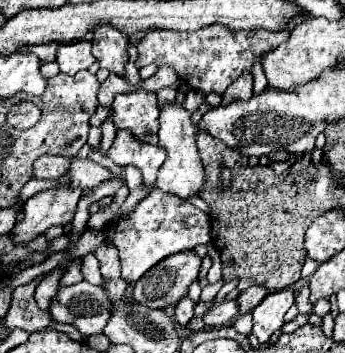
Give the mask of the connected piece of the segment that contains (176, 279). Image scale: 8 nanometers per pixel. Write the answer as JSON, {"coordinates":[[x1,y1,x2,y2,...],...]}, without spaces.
{"coordinates":[[194,251,162,259,134,283,134,301,150,309,176,305,188,293,190,283,198,279,200,263,202,259]]}

